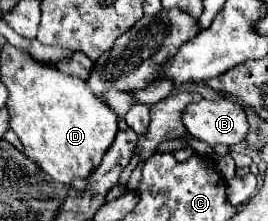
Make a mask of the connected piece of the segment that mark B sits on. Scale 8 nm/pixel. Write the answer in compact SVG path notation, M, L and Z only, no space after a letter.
M233 99L191 103L183 113L183 125L199 139L213 145L237 145L247 137L249 123L245 109Z

